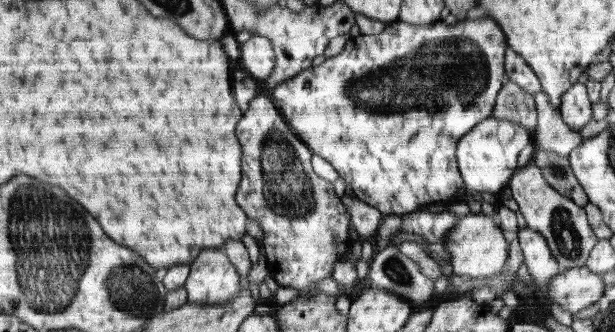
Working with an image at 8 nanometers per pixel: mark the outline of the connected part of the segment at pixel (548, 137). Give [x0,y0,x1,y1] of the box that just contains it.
[532,90,584,156]

